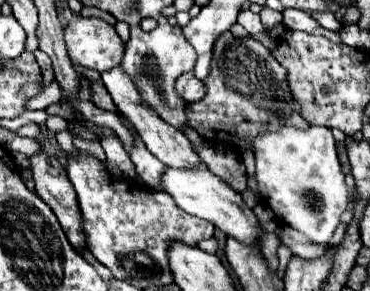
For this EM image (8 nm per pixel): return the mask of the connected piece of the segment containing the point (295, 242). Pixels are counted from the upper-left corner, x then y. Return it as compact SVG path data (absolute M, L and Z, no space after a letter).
M283 227L281 243L285 243L291 249L291 253L295 253L299 257L305 257L305 259L323 257L329 251L329 245L325 245L325 249L321 249L321 245L313 245L313 241L309 241L303 233L297 233L291 227Z

